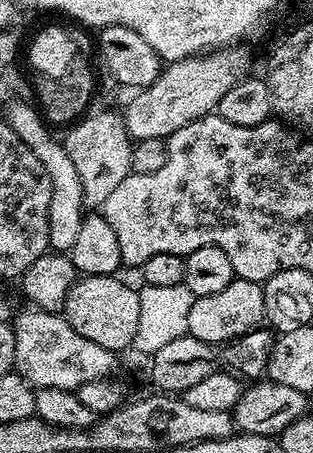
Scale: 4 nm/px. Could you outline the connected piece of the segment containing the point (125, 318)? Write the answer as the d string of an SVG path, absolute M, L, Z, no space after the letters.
M81 276L64 300L62 316L68 320L70 327L90 339L90 343L98 343L98 347L106 347L113 351L129 348L134 335L138 331L138 299L139 292L131 289L119 276L85 277Z

